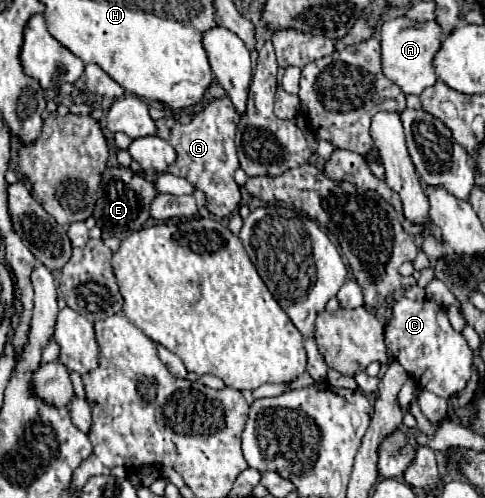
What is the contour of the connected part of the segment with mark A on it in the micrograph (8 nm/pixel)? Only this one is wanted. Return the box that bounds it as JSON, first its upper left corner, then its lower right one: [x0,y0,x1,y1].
[380,17,442,95]

